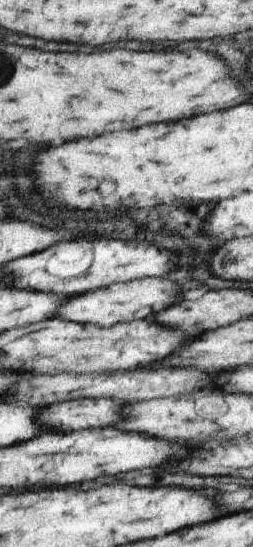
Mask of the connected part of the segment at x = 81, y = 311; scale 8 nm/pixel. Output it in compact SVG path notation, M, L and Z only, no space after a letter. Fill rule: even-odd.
M146 277L140 280L130 280L130 282L118 282L92 290L92 292L70 296L64 304L58 306L55 318L107 327L116 323L138 320L138 318L150 319L160 310L176 304L180 298L182 298L180 287L174 281L160 277Z

